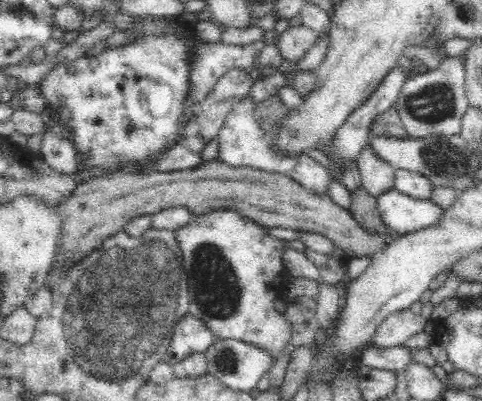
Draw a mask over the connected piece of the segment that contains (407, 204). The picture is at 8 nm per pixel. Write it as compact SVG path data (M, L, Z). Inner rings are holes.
M394 188L377 196L377 207L388 230L398 235L430 228L444 212L431 199L414 199Z

